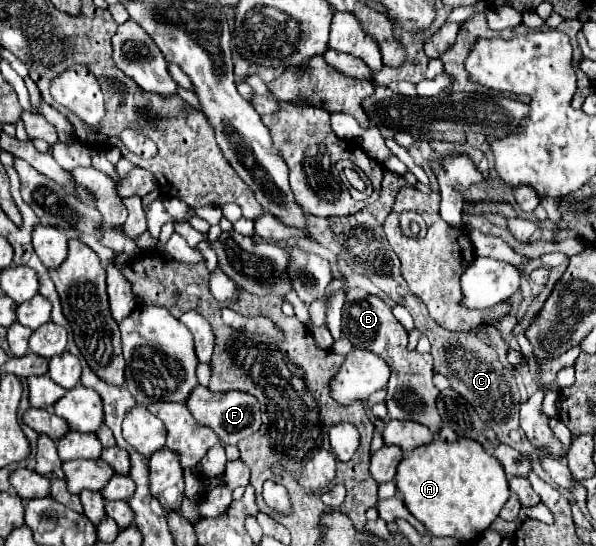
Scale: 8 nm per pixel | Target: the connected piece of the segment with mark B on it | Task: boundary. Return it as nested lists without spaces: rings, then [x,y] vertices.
[[[347,290],[347,300],[343,306],[343,336],[349,338],[355,348],[365,348],[375,352],[391,366],[391,378],[387,384],[389,416],[397,420],[421,422],[433,434],[437,434],[441,418],[435,408],[439,390],[431,382],[433,358],[431,354],[419,354],[419,352],[407,350],[407,330],[395,320],[395,316],[391,314],[391,306],[387,306],[377,296],[361,296],[359,292]]]

